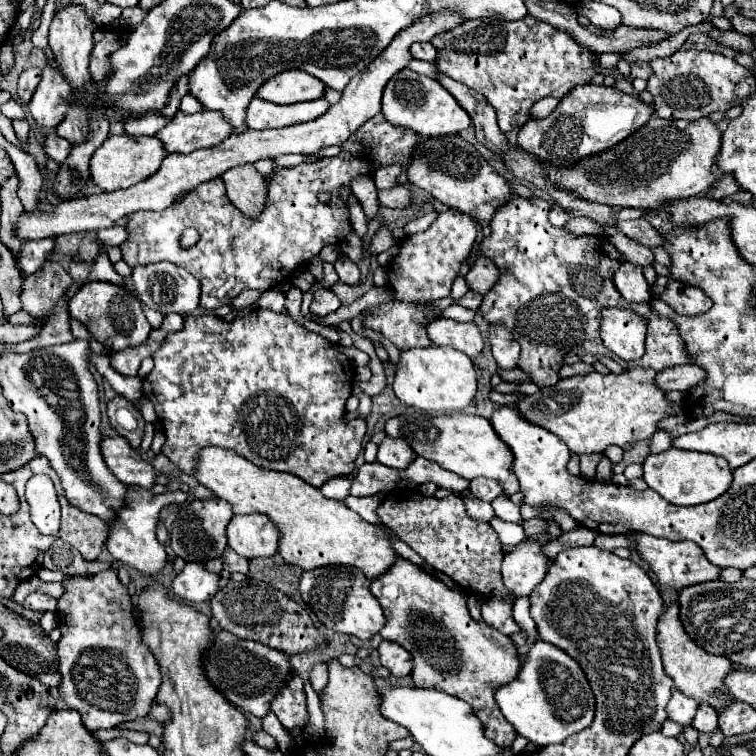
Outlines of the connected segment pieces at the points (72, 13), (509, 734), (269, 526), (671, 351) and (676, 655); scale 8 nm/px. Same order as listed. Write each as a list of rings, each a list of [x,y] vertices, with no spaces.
[[[64,6],[54,14],[54,20],[50,24],[50,48],[56,56],[58,66],[62,68],[62,74],[74,84],[76,92],[82,92],[86,84],[92,82],[88,62],[90,62],[90,52],[92,52],[92,32],[94,32],[94,22],[86,16],[82,6]]]
[[[398,556],[396,564],[392,564],[382,576],[378,576],[370,582],[370,592],[378,598],[382,610],[384,610],[384,616],[386,616],[386,626],[380,630],[380,636],[384,640],[392,640],[392,642],[400,644],[412,656],[414,666],[412,666],[410,678],[414,682],[414,686],[438,688],[450,696],[456,696],[456,698],[468,702],[472,706],[472,710],[476,712],[476,716],[480,718],[480,722],[484,724],[486,738],[494,740],[494,744],[498,744],[498,746],[512,746],[512,742],[518,734],[512,728],[512,724],[502,716],[502,712],[494,700],[496,688],[508,684],[508,680],[514,680],[520,672],[520,658],[518,658],[518,650],[516,650],[516,644],[512,642],[512,638],[494,630],[484,620],[474,620],[468,614],[466,596],[462,592],[448,588],[446,584],[436,580],[430,572],[412,564],[410,560],[404,560],[402,556]]]
[[[264,514],[234,516],[226,528],[228,546],[244,558],[274,556],[278,548],[278,530]]]
[[[618,296],[618,308],[632,308],[640,316],[648,320],[648,334],[646,334],[646,352],[640,360],[634,360],[632,366],[644,366],[654,368],[656,372],[664,368],[672,368],[678,364],[686,364],[688,356],[684,352],[678,328],[668,318],[656,316],[650,308],[650,302],[646,304],[630,304]]]
[[[672,602],[658,618],[658,646],[662,652],[662,662],[664,662],[664,670],[666,674],[674,680],[674,686],[684,692],[686,696],[698,700],[698,702],[706,702],[712,704],[718,712],[724,710],[732,700],[722,696],[714,696],[714,692],[718,688],[722,688],[722,678],[732,670],[732,662],[726,660],[724,656],[714,656],[708,654],[704,648],[700,648],[696,642],[690,640],[690,636],[686,634],[686,630],[682,628],[682,622],[678,620],[678,602]]]

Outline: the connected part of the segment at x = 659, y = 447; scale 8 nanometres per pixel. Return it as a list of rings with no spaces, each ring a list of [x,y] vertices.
[[[664,430],[654,432],[654,436],[652,436],[652,440],[650,440],[650,452],[652,452],[652,454],[660,454],[660,452],[666,450],[668,446],[672,446],[670,434],[664,432]]]

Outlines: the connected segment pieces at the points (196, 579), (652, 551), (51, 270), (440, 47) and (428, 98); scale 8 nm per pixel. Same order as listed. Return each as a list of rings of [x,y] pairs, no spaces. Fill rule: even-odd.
[[[186,564],[174,578],[172,590],[186,602],[206,602],[218,590],[218,576],[208,572],[204,564]]]
[[[630,534],[628,538],[632,538],[636,552],[640,554],[640,558],[650,566],[650,570],[654,572],[654,580],[662,590],[668,592],[680,592],[686,586],[694,586],[700,582],[710,582],[716,580],[720,576],[720,568],[710,564],[706,560],[706,556],[702,554],[702,550],[694,544],[694,542],[674,542],[674,540],[666,540],[666,538],[656,538],[650,534]]]
[[[46,262],[38,272],[24,278],[20,296],[22,310],[38,318],[50,316],[70,284],[72,278],[58,262]]]
[[[532,16],[516,22],[498,18],[466,20],[458,28],[434,36],[432,44],[438,52],[438,70],[480,92],[496,110],[502,132],[522,128],[534,102],[546,96],[564,98],[576,86],[590,82],[598,62],[596,52],[582,48],[566,32]]]
[[[410,68],[400,70],[384,88],[382,96],[382,114],[394,126],[412,128],[420,136],[442,136],[442,134],[456,134],[470,126],[468,112],[456,102],[442,84],[436,80],[416,74]]]

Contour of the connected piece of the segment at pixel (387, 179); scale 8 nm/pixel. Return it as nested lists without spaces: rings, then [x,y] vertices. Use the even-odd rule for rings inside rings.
[[[394,164],[394,166],[384,166],[380,170],[374,172],[374,182],[378,190],[386,190],[390,186],[394,186],[398,182],[398,176],[402,174],[402,166]]]

